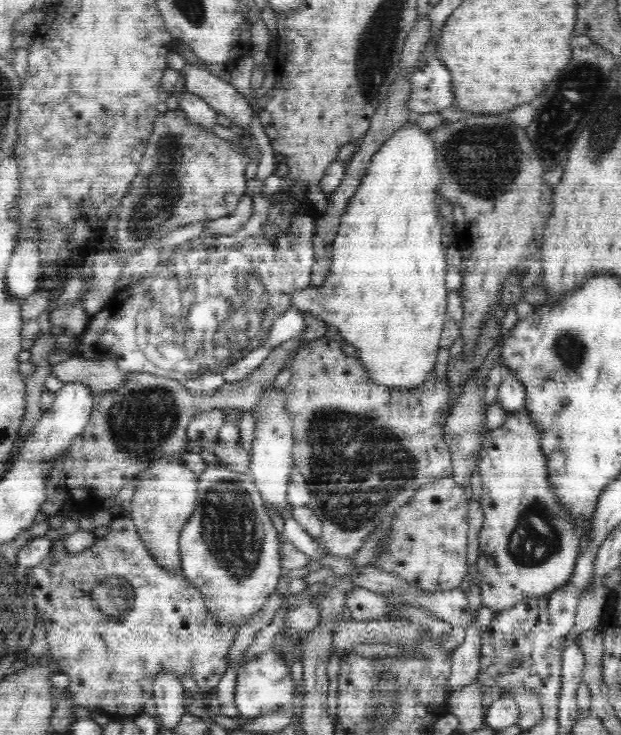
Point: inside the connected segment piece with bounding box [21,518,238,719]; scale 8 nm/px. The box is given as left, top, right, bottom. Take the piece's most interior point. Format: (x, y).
(114, 619)

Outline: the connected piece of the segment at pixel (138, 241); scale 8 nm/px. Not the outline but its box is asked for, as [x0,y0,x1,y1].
[111,109,250,260]

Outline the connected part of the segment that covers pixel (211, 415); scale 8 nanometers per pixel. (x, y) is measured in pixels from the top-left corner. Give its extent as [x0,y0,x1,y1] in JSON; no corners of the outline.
[186,409,227,451]

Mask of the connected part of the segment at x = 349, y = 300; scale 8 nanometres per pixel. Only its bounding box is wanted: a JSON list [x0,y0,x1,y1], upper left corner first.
[291,120,447,390]

